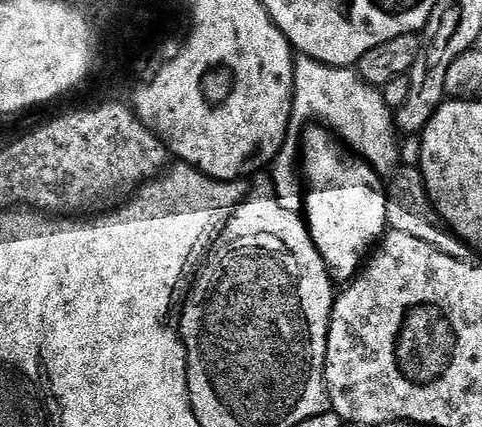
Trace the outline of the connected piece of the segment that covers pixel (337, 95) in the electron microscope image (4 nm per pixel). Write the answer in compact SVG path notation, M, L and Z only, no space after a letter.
M298 56L293 63L293 115L297 119L302 117L305 123L320 123L328 127L378 174L392 174L402 164L394 110L385 102L382 90L376 85L369 85L352 68L336 69L334 65Z

